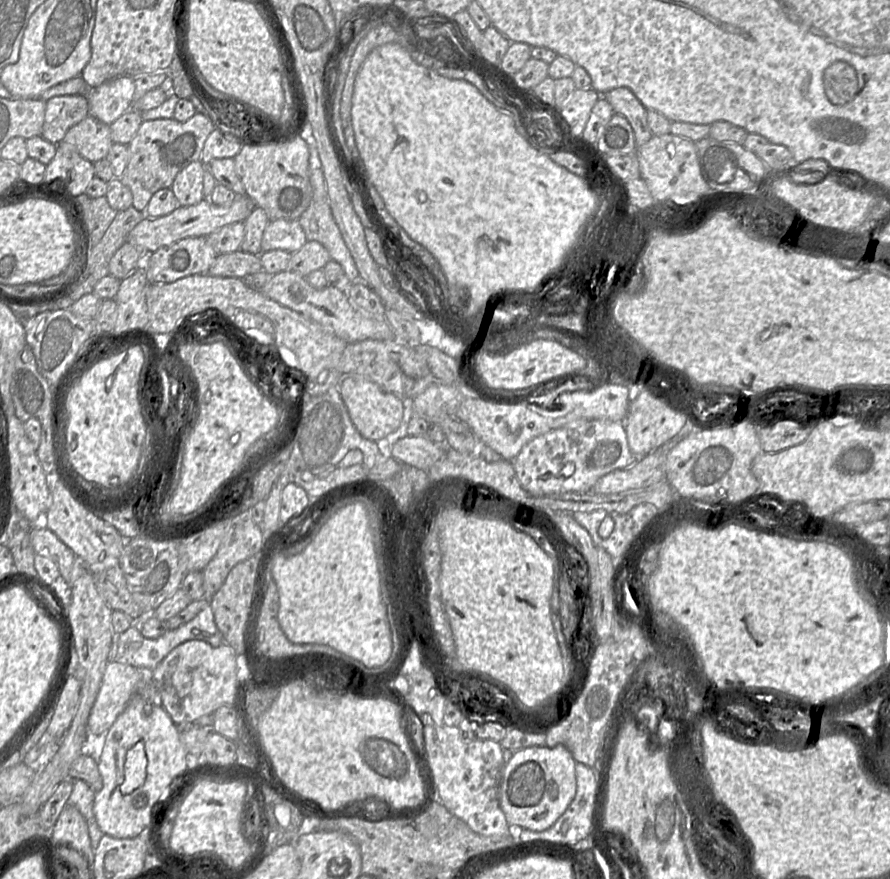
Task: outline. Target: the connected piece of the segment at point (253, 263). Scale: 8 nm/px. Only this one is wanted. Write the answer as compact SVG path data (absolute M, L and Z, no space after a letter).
M239 249L231 253L218 254L207 274L215 277L242 278L262 270L259 255L246 253Z

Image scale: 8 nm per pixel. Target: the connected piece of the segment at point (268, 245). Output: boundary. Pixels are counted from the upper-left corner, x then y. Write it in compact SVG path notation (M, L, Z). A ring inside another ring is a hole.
M270 220L263 233L261 249L262 252L279 249L294 253L306 242L304 230L298 220Z

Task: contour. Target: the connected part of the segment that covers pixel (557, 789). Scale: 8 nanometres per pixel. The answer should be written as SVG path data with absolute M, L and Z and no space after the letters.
M562 744L555 747L532 746L516 751L502 771L499 785L499 803L509 825L509 834L520 839L522 829L544 831L550 828L566 811L576 793L575 760Z

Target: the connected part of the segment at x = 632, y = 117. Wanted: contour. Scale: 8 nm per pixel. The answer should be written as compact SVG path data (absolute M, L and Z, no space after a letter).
M619 87L601 96L612 106L615 114L620 114L627 119L634 132L637 147L651 139L653 134L647 122L647 109L631 90Z

